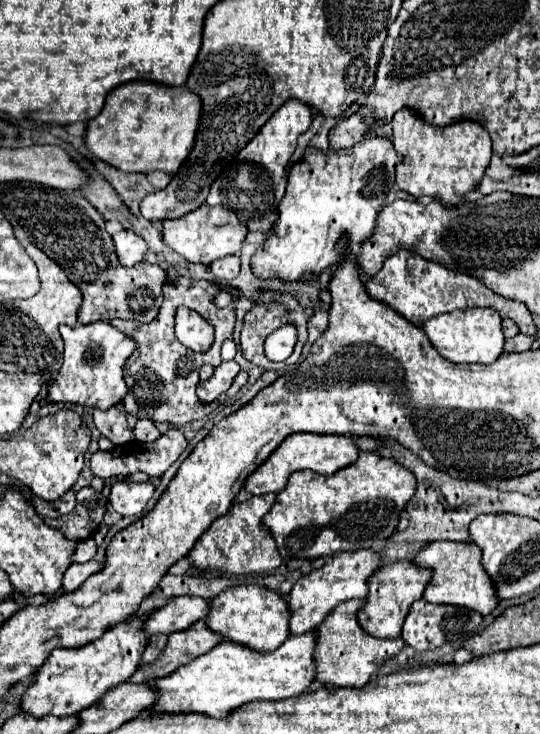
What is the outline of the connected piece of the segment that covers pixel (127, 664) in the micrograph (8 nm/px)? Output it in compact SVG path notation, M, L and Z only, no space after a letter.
M126 620L104 632L102 638L92 640L80 648L56 648L50 652L48 660L36 670L34 682L22 694L18 712L30 714L34 718L44 716L74 716L84 708L96 704L108 688L126 682L140 666L140 656L148 642L148 636L140 630L142 620Z

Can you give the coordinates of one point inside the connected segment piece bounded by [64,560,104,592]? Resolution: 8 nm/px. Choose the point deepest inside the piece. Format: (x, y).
(77, 573)

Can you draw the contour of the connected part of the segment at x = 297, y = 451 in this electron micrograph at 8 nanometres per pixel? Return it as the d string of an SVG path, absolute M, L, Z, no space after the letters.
M306 432L292 434L270 454L270 458L256 472L252 472L252 476L248 476L244 490L248 490L250 494L270 494L270 492L276 494L286 486L288 476L296 470L312 470L322 476L332 476L336 474L336 470L352 466L358 460L358 454L360 454L360 448L350 436L306 434Z

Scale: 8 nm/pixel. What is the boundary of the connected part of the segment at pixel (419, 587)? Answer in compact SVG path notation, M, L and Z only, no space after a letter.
M394 562L372 574L372 578L368 578L368 596L364 600L364 606L358 610L358 622L362 630L374 638L400 638L404 618L412 602L422 598L428 580L430 572L416 568L412 562Z

